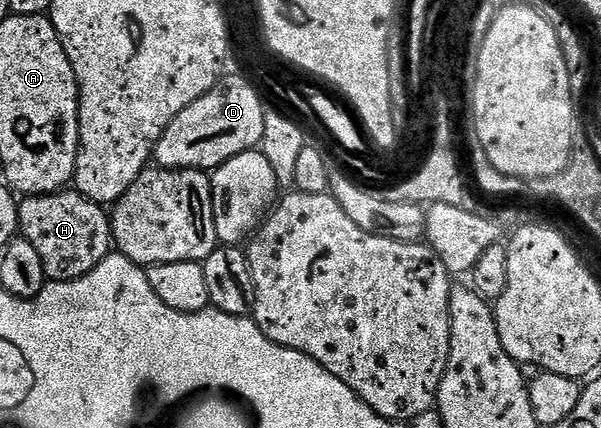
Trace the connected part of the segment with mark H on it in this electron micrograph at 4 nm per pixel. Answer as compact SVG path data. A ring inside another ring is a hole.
M61 191L47 193L41 197L25 196L19 202L18 208L20 210L19 232L34 247L34 251L38 251L48 281L73 281L84 277L90 271L94 271L94 267L98 267L98 263L102 263L102 259L106 259L109 253L113 252L112 223L105 206L83 197L81 193Z

